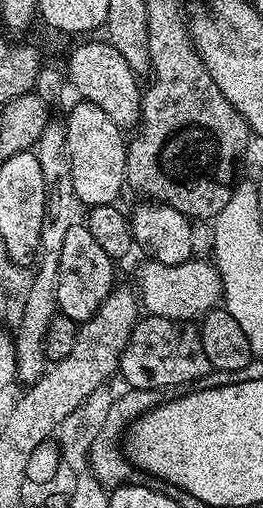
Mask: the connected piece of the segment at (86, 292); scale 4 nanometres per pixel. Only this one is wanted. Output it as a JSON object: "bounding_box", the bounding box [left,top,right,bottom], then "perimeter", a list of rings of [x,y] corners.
{"bounding_box":[57,223,115,326],"perimeter":[[[84,223],[71,226],[64,239],[59,259],[57,306],[60,315],[78,326],[91,319],[115,287],[113,268],[115,262],[96,244],[91,230],[86,228]]]}

